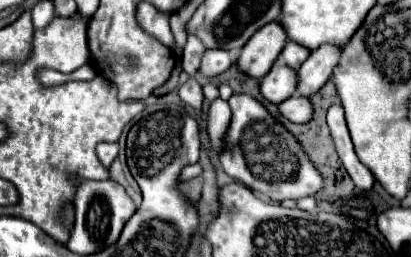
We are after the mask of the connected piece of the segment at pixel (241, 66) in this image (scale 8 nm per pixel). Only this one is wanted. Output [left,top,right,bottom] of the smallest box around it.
[236,21,286,79]

